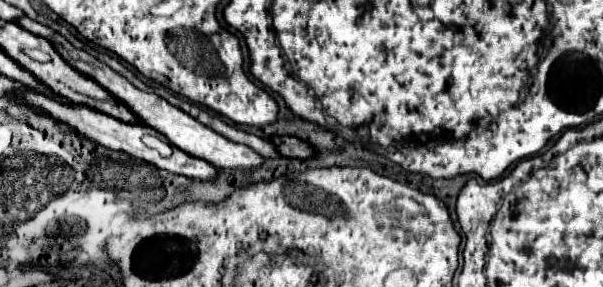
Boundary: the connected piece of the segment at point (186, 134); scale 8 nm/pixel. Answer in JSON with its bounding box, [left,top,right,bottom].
[19,18,265,170]

